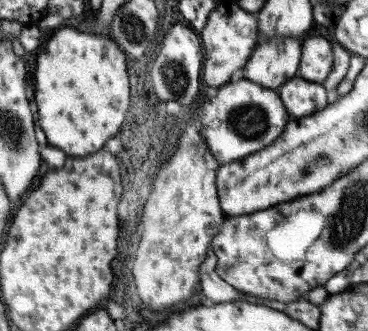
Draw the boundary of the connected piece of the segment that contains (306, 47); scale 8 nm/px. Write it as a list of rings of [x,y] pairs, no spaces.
[[[313,36],[302,40],[297,76],[322,84],[332,68],[332,50],[328,40]]]

